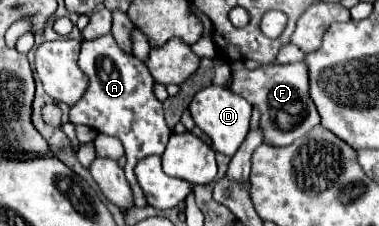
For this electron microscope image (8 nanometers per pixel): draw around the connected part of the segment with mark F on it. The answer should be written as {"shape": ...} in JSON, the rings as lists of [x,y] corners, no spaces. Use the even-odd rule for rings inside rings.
{"shape":[[[289,44],[280,50],[276,63],[262,65],[253,71],[245,69],[241,63],[231,63],[233,93],[245,97],[253,107],[259,109],[259,127],[263,133],[263,143],[267,145],[291,145],[295,139],[299,139],[319,123],[319,113],[309,99],[307,67],[305,63],[294,63],[303,61],[304,57],[305,54],[297,46]]]}

